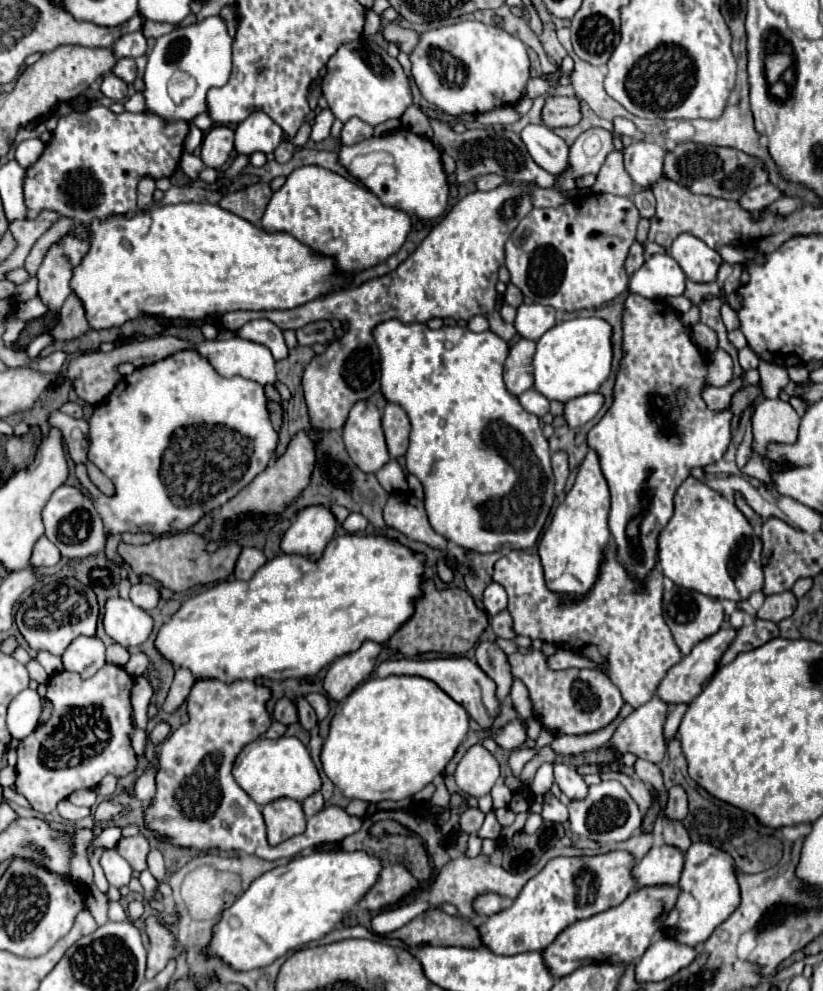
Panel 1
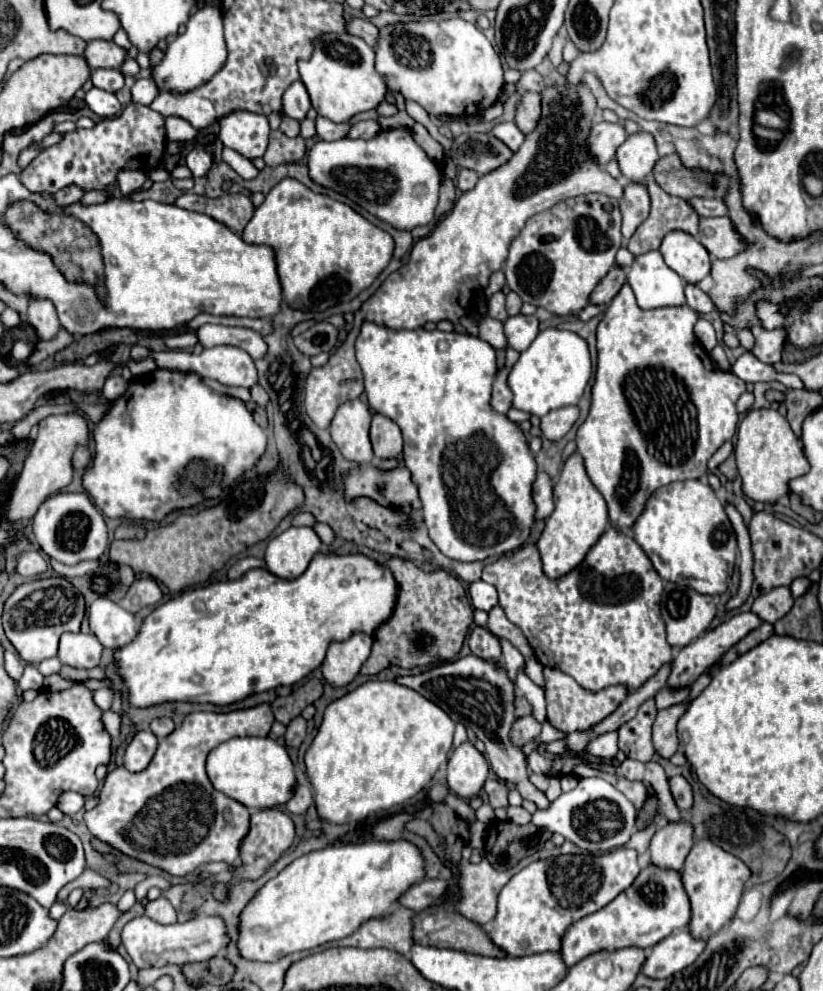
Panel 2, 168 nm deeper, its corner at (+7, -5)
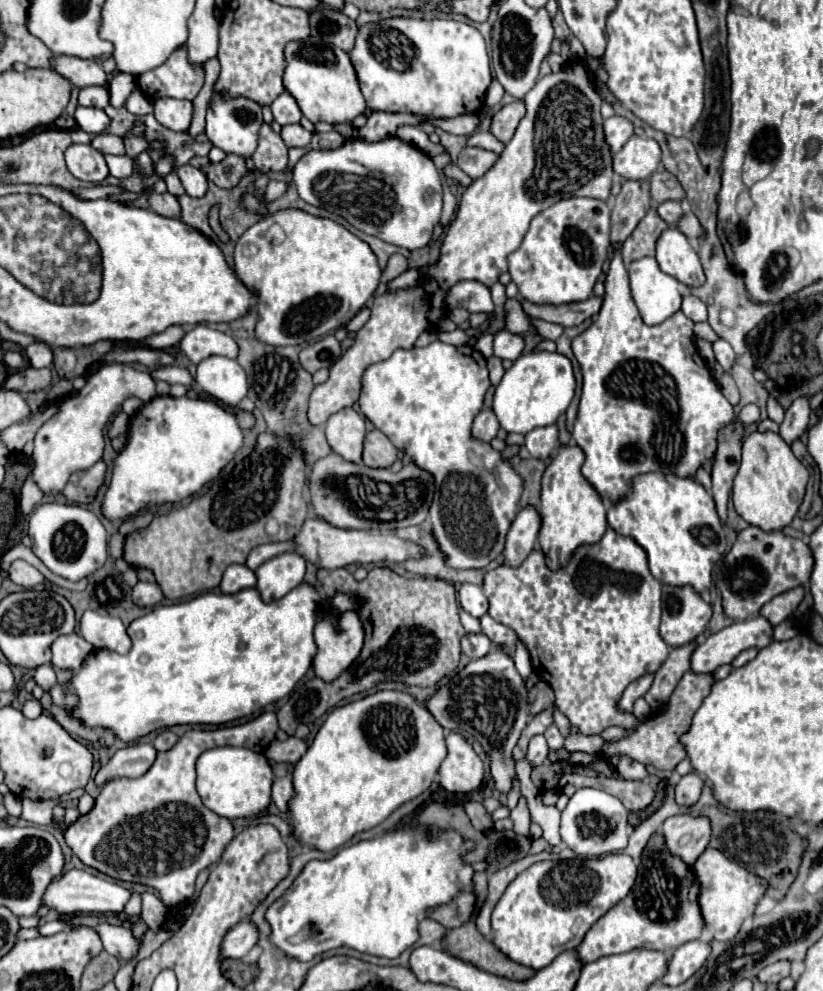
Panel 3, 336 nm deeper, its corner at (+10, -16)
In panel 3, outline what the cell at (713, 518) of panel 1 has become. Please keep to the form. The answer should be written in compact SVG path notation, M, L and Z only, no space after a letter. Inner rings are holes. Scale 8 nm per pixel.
M644 474L632 480L632 496L608 508L608 524L644 548L650 572L668 586L692 586L698 594L712 586L712 568L726 552L726 534L712 496L696 480Z

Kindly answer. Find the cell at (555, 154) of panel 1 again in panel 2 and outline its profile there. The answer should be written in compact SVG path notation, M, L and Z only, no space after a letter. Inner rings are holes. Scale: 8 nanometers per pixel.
M497 123L489 133L503 141L511 151L517 151L523 141L523 133L517 129L515 123Z

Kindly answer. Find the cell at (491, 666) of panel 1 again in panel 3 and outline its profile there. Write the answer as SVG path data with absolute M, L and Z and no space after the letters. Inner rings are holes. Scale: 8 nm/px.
M466 634L462 638L462 652L470 658L482 658L490 652L490 640L484 634Z

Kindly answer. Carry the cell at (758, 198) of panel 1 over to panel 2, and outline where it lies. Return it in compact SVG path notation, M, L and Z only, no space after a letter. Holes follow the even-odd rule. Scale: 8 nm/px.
M693 197L691 201L687 201L699 215L703 217L719 217L719 215L727 215L725 203L721 199L703 199L703 197Z

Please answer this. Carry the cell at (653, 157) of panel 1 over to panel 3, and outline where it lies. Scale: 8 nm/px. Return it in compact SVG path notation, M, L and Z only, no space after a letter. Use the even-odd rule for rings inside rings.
M632 136L612 160L614 172L624 180L648 180L660 166L660 146L652 138Z

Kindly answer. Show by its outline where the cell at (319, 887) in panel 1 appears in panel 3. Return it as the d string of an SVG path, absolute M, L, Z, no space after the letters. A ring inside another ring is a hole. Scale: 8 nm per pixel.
M414 826L410 828L402 828L402 830L390 830L390 832L384 832L382 836L376 836L372 840L364 840L364 842L358 842L350 848L344 848L340 850L338 854L334 854L332 858L328 860L310 860L304 868L304 872L292 882L292 886L284 892L284 896L280 896L276 902L272 902L266 910L266 922L270 924L270 942L280 948L288 958L294 958L294 960L300 960L300 962L308 962L312 960L314 956L326 952L326 950L332 950L332 948L340 948L340 946L348 946L348 948L354 948L358 952L366 952L366 954L374 954L374 956L384 956L384 958L396 958L400 956L406 948L410 948L416 940L418 940L418 914L420 918L426 914L428 908L434 908L434 906L440 906L448 900L452 900L452 896L456 892L460 892L464 886L472 886L472 866L470 864L462 864L460 856L464 852L468 852L474 844L464 840L458 832L444 832L440 834L434 842L428 842L426 840L426 834L424 830L416 830Z

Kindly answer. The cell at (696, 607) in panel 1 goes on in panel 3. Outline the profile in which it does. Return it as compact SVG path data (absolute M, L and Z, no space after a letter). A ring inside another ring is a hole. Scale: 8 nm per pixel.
M690 586L662 588L662 624L660 636L672 646L684 646L704 634L712 618L712 608Z

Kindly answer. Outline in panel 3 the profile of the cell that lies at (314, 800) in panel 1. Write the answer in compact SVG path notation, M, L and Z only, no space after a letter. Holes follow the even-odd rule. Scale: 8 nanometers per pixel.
M284 776L284 778L276 778L274 786L272 786L272 802L278 806L280 812L288 812L288 802L294 796L294 788L292 788L292 778Z

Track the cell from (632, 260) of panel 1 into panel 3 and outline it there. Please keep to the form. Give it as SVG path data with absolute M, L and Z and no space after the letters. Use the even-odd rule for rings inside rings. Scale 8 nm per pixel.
M590 296L584 302L576 302L576 304L562 304L560 308L552 308L552 306L536 306L536 304L528 304L526 300L522 300L524 312L546 320L546 322L554 322L560 324L564 328L568 326L578 326L582 324L586 318L592 318L600 312L602 308L602 298L600 296Z

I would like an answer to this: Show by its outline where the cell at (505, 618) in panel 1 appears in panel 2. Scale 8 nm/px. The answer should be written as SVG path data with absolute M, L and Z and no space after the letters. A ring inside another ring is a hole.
M495 605L495 607L489 611L489 625L487 625L487 629L489 629L493 635L497 635L497 637L509 639L527 659L533 657L533 649L529 647L523 631L507 619L507 615L503 613L503 609L501 609L499 605Z

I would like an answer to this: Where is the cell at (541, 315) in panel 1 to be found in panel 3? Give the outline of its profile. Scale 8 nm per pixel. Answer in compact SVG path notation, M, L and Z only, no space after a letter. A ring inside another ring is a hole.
M502 330L494 336L494 354L502 360L516 360L524 350L524 338L520 334L512 334Z

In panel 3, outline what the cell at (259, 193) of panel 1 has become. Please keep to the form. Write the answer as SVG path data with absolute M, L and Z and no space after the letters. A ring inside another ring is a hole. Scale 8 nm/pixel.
M150 194L150 208L166 218L180 218L182 208L180 202L172 194Z

